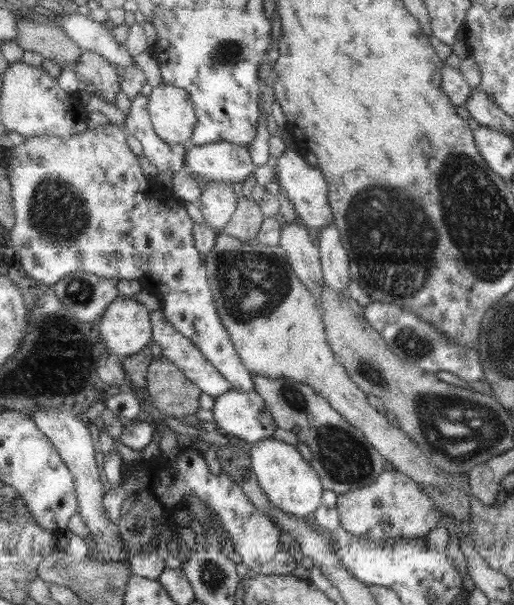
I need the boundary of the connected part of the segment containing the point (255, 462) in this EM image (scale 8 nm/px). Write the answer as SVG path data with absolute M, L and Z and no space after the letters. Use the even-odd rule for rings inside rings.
M272 437L255 443L250 450L252 469L256 471L261 488L279 510L299 518L314 515L320 509L325 492L320 475L312 464L301 456L295 445L289 445Z

